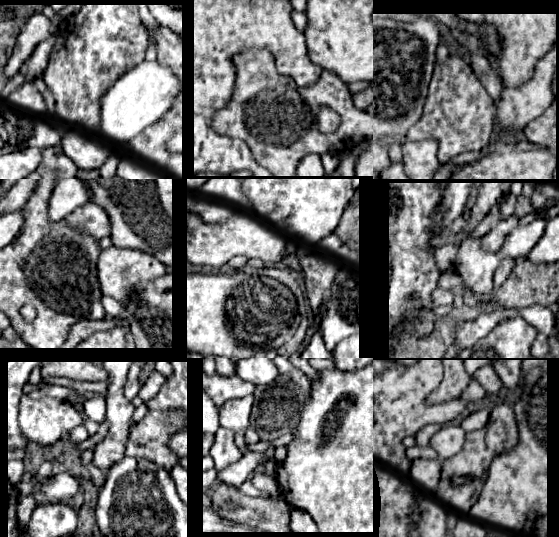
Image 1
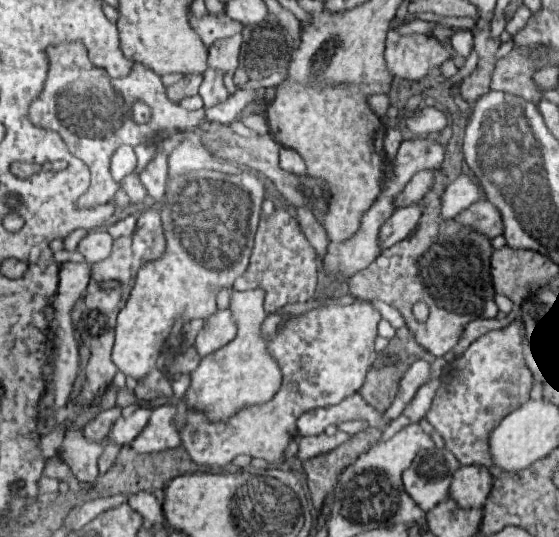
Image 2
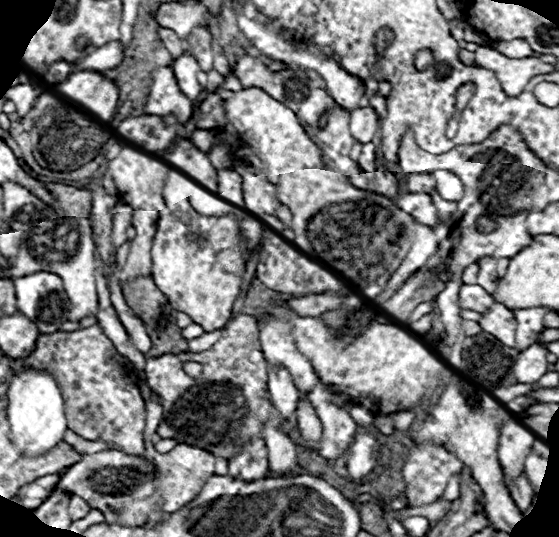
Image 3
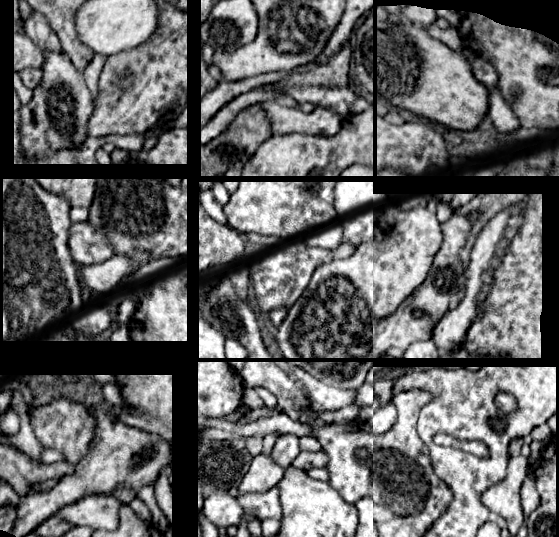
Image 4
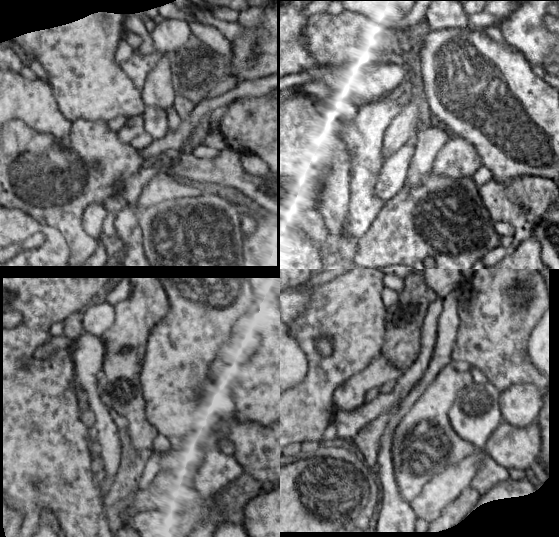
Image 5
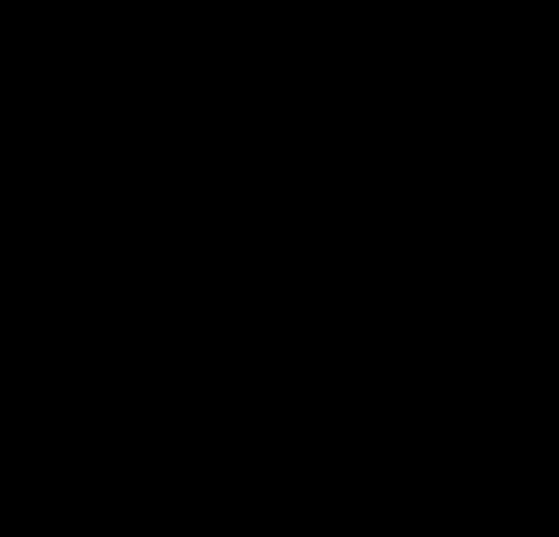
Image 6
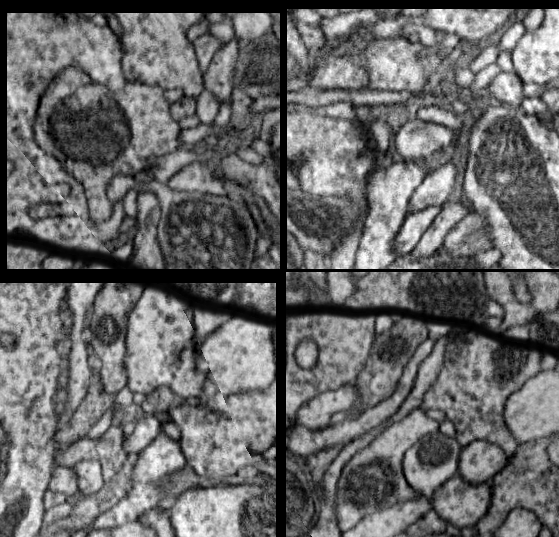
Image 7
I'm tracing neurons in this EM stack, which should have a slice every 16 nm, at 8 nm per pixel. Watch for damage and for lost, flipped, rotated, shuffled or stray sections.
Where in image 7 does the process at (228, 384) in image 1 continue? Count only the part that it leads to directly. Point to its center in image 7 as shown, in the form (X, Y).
(206, 45)

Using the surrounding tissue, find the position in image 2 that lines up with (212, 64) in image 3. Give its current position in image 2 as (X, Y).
(111, 409)

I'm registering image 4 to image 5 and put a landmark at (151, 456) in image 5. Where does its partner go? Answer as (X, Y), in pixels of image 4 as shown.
(459, 205)

